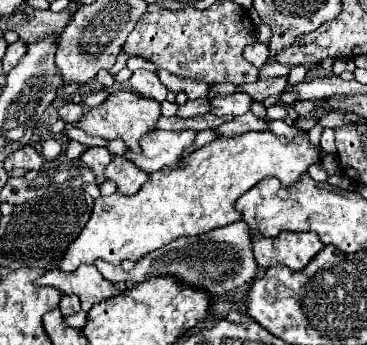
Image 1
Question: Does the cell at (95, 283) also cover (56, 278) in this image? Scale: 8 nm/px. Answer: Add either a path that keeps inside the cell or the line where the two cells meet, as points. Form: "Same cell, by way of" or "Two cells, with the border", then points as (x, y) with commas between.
Same cell, by way of (76, 281)

